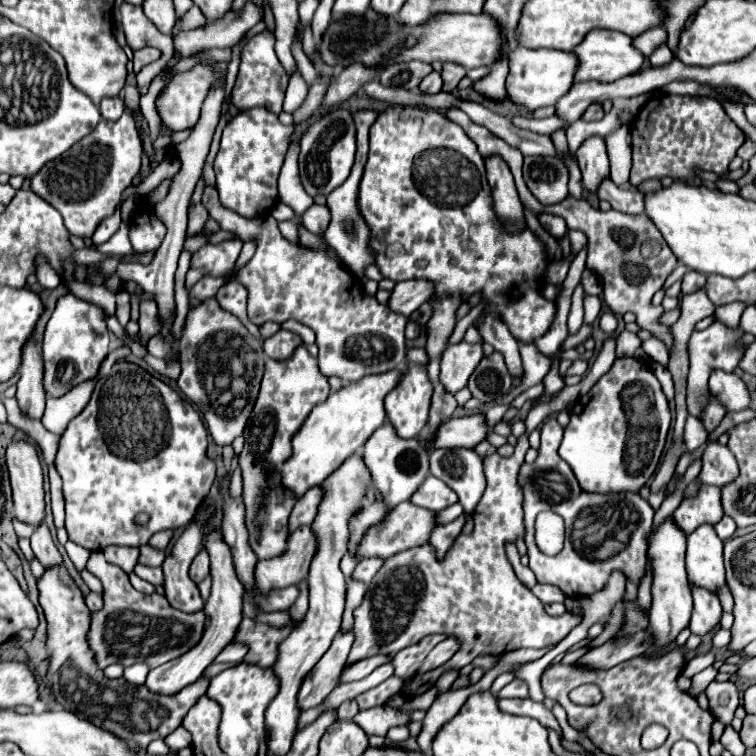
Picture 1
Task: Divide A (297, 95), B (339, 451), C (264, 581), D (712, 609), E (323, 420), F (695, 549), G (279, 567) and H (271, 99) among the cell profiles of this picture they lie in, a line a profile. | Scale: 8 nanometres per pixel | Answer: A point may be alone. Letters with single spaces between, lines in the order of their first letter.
A
B E
C G
D
F
H

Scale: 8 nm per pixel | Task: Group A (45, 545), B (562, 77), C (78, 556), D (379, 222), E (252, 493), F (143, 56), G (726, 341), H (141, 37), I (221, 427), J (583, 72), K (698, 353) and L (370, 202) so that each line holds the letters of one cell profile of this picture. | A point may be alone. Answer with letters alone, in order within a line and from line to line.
A
B
C
D L
E
F
G K
H
I
J

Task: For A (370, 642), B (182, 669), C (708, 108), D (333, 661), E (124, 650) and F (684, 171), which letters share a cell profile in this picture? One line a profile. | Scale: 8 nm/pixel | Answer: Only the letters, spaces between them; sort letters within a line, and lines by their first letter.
A
B
C F
D
E

